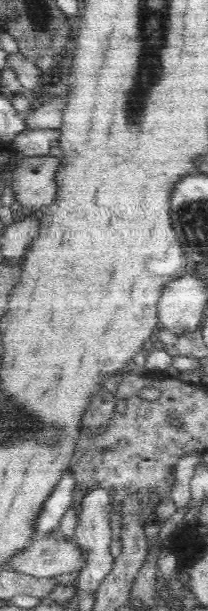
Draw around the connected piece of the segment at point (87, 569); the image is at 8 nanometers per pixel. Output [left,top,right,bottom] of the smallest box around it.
[74,487,116,595]

